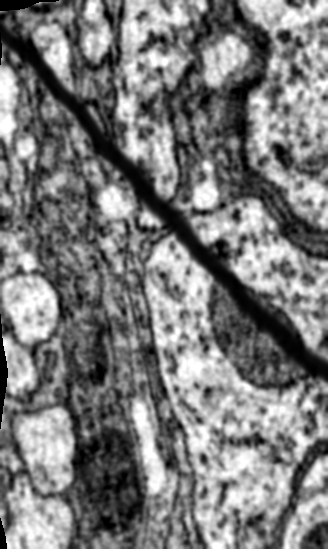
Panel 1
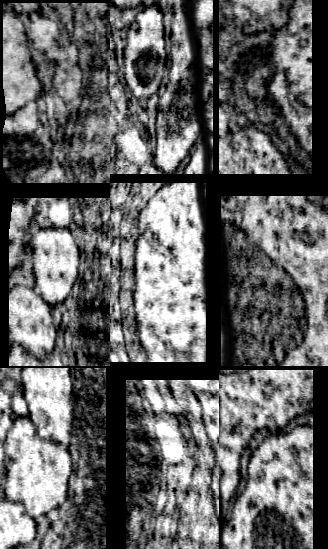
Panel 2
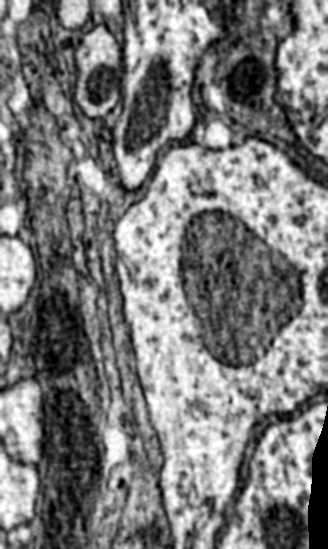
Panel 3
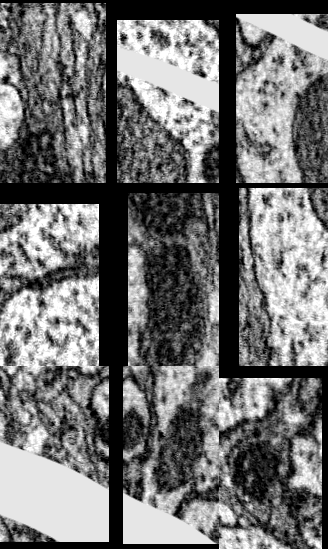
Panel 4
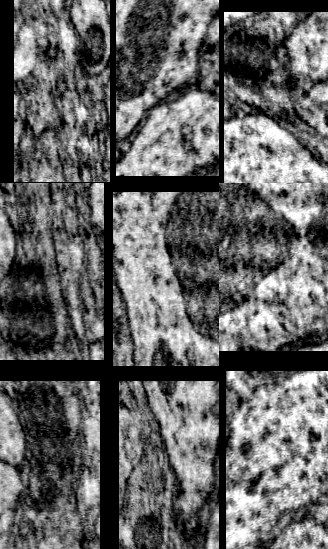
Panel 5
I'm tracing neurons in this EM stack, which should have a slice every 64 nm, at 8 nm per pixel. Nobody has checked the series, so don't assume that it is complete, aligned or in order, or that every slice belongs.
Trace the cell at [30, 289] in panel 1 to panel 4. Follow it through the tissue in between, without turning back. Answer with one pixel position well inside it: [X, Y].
[0, 107]

